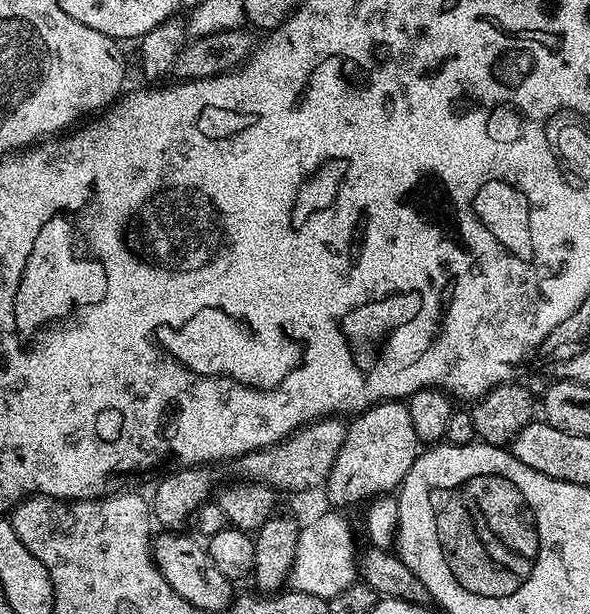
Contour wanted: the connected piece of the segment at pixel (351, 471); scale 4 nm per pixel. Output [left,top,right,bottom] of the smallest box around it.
[327,400,422,505]

